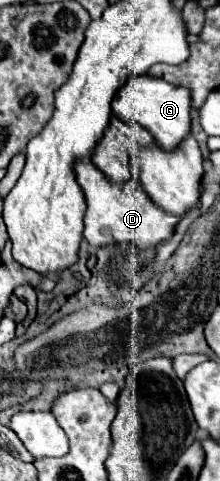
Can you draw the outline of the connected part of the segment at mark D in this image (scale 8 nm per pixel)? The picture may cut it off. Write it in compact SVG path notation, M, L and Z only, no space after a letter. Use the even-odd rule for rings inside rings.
M90 161L76 163L74 171L88 203L84 215L84 237L92 247L100 249L116 243L130 243L138 249L150 249L162 245L174 235L180 219L168 215L166 211L160 211L160 207L156 207L148 199L148 195L144 195L144 189L138 179L132 179L126 185L110 183Z

